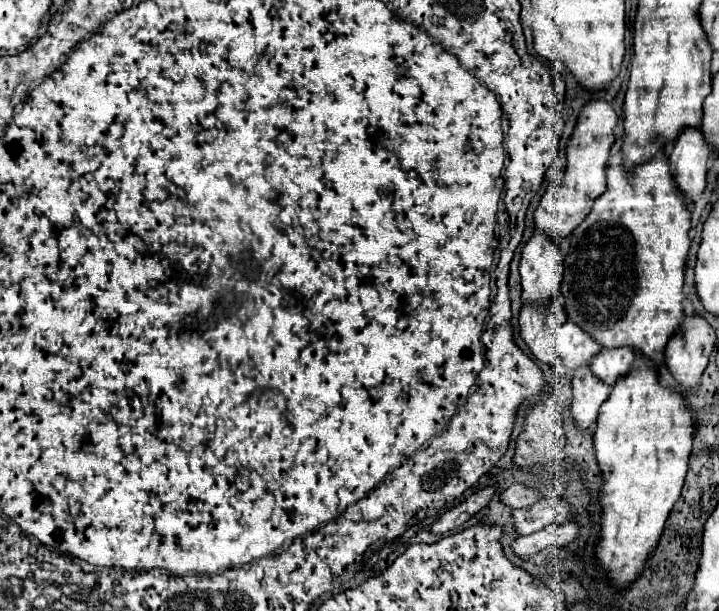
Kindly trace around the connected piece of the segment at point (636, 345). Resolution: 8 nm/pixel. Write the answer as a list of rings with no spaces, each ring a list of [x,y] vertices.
[[[656,154],[650,162],[638,164],[634,168],[626,168],[624,164],[616,164],[608,168],[608,186],[606,192],[602,196],[596,198],[590,214],[586,216],[586,220],[572,232],[572,248],[564,260],[564,280],[560,282],[560,292],[564,296],[564,306],[568,312],[568,318],[572,322],[576,322],[582,330],[586,330],[598,344],[602,346],[632,346],[634,350],[638,350],[640,354],[648,356],[654,364],[662,364],[664,360],[664,348],[666,342],[670,340],[670,336],[676,332],[676,328],[682,324],[684,318],[684,294],[682,294],[682,284],[684,284],[684,262],[688,256],[688,248],[690,248],[690,210],[686,210],[682,192],[678,190],[678,186],[674,186],[674,178],[670,178],[670,164],[668,158],[664,154]]]

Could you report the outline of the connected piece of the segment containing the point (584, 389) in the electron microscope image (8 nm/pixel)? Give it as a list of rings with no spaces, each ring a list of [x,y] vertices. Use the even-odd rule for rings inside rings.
[[[588,366],[574,370],[572,374],[572,418],[578,428],[592,430],[598,418],[598,408],[610,396],[610,386],[600,378],[594,378]]]

